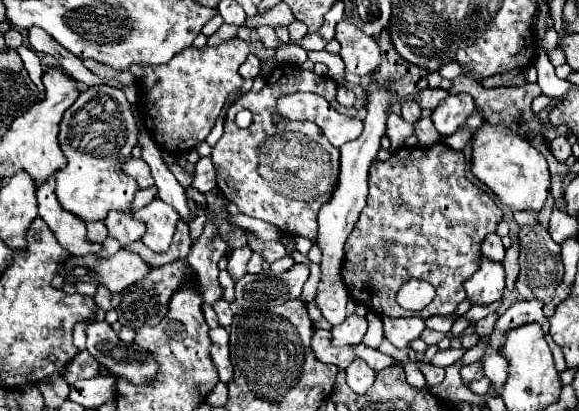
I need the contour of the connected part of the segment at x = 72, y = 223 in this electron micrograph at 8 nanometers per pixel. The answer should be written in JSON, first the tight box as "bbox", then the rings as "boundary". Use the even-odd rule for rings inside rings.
{"bbox":[37,179,100,257],"boundary":[[[55,179],[47,181],[43,187],[37,189],[37,203],[39,203],[39,217],[51,227],[61,247],[69,249],[73,257],[85,257],[87,252],[99,253],[100,243],[89,243],[85,237],[85,225],[77,217],[71,217],[67,211],[59,209],[59,201],[55,197]]]}

